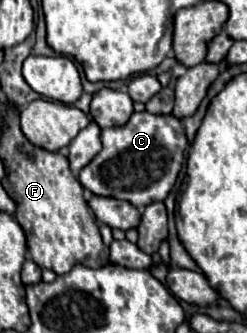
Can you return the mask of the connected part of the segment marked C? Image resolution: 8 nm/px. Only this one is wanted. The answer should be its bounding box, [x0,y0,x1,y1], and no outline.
[79,112,187,210]

